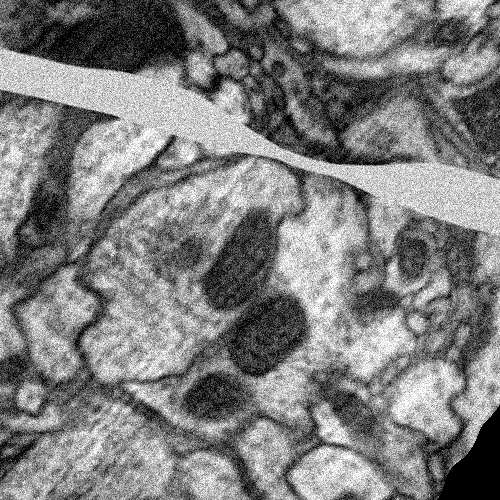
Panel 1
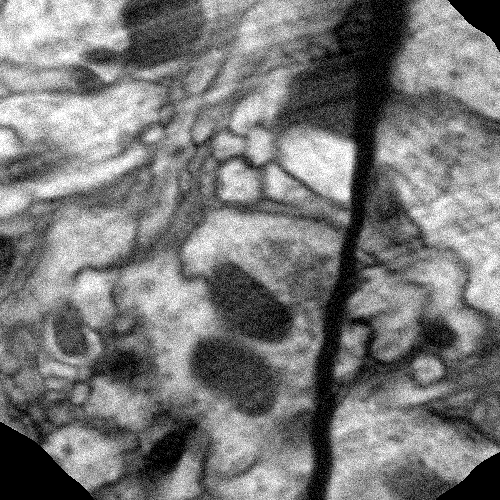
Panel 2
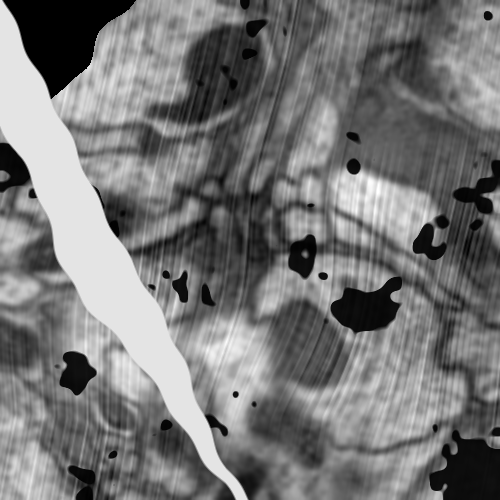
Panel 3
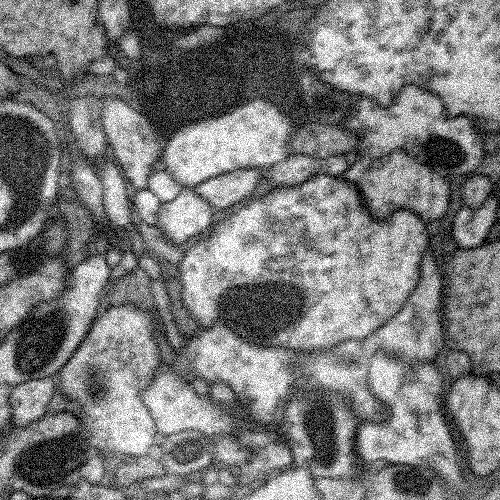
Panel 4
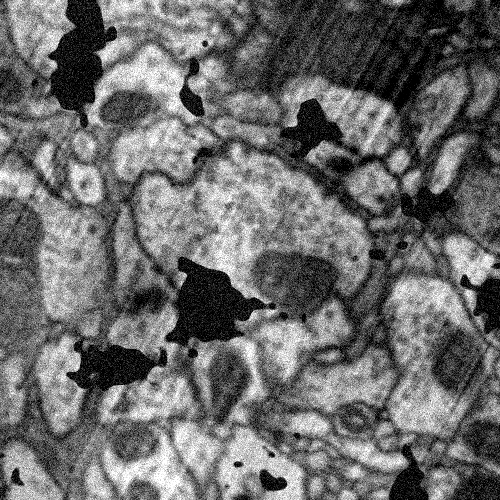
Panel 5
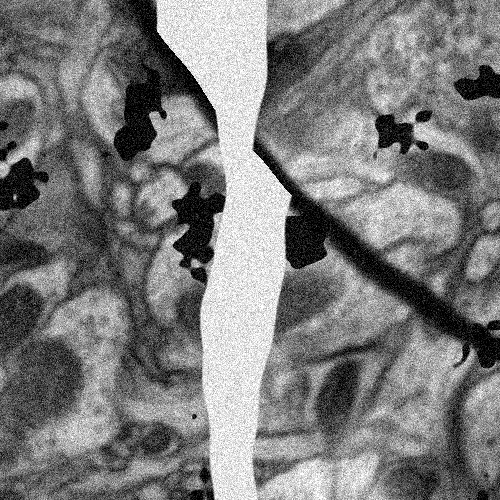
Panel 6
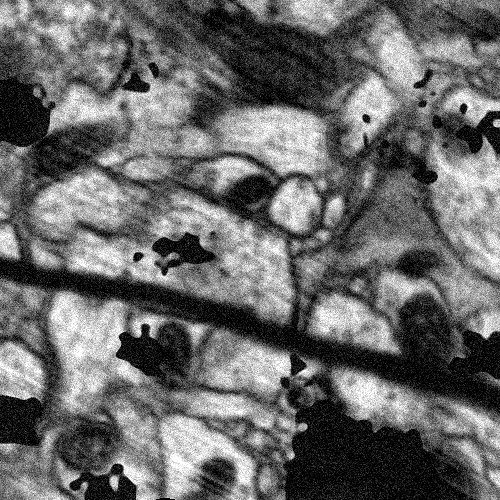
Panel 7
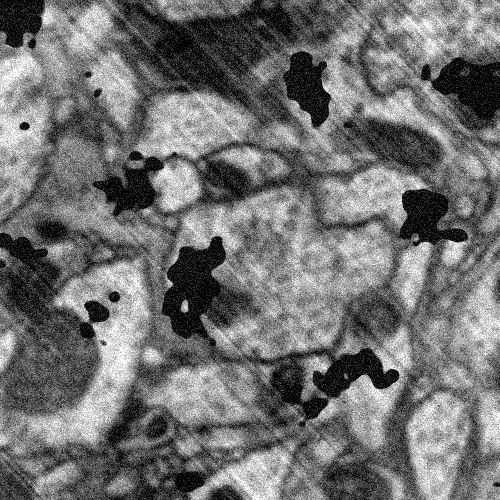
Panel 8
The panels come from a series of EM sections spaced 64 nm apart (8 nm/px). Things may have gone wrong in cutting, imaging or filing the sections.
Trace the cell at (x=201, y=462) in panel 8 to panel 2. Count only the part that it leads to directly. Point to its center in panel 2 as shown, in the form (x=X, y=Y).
(x=62, y=387)

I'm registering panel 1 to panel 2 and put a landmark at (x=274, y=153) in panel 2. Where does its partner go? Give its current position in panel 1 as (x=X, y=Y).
(x=191, y=76)

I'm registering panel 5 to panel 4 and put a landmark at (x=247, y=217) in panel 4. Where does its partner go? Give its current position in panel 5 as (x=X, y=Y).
(x=309, y=185)

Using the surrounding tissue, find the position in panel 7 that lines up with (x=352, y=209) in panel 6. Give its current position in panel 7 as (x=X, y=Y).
(x=132, y=190)

